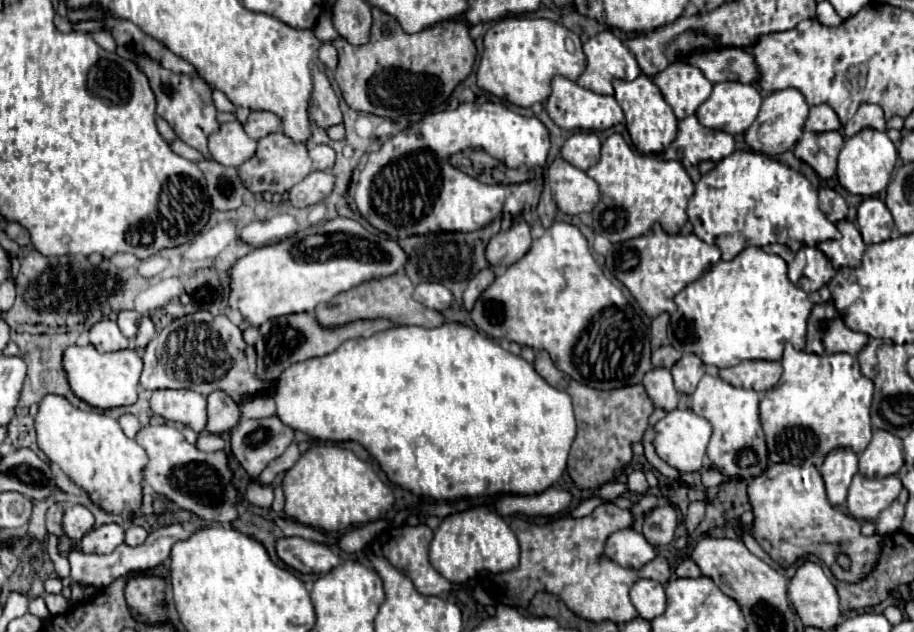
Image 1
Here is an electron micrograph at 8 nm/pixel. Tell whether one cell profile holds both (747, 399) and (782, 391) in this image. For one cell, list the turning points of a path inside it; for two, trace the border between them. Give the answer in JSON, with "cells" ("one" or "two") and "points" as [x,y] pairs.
{"cells":"two","points":[[762,393],[761,401],[759,404],[759,418],[765,435],[765,442],[767,445],[768,463]]}

